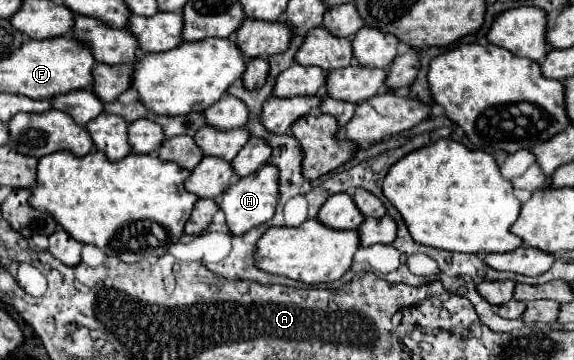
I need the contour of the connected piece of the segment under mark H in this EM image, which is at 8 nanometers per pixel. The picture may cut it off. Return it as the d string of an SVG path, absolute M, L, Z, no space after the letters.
M261 165L259 171L255 171L253 175L247 175L245 179L231 183L219 201L219 209L227 217L231 235L245 235L253 227L267 223L275 215L275 205L277 205L277 167L267 165Z

